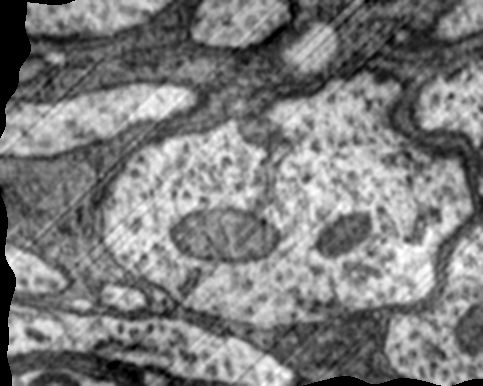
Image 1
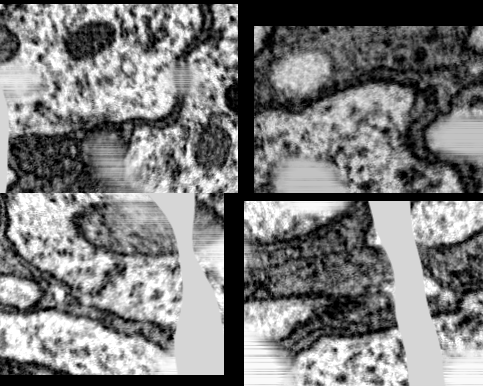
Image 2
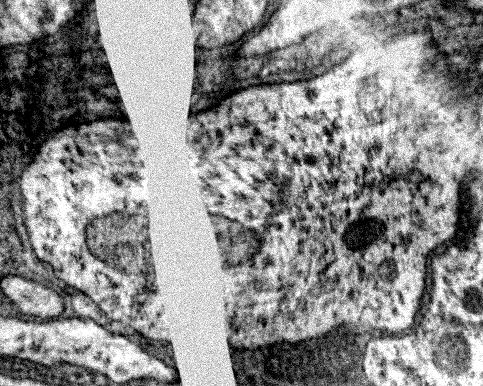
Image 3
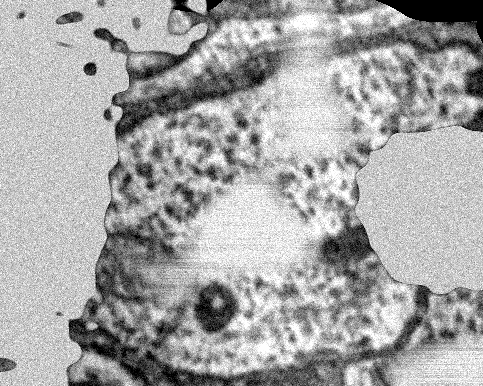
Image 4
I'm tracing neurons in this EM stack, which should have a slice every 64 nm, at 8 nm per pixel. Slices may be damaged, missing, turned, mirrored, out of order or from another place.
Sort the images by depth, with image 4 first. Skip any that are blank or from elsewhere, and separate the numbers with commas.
4, 3, 2, 1

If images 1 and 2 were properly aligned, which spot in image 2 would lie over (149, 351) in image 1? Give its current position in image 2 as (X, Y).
(37, 349)

